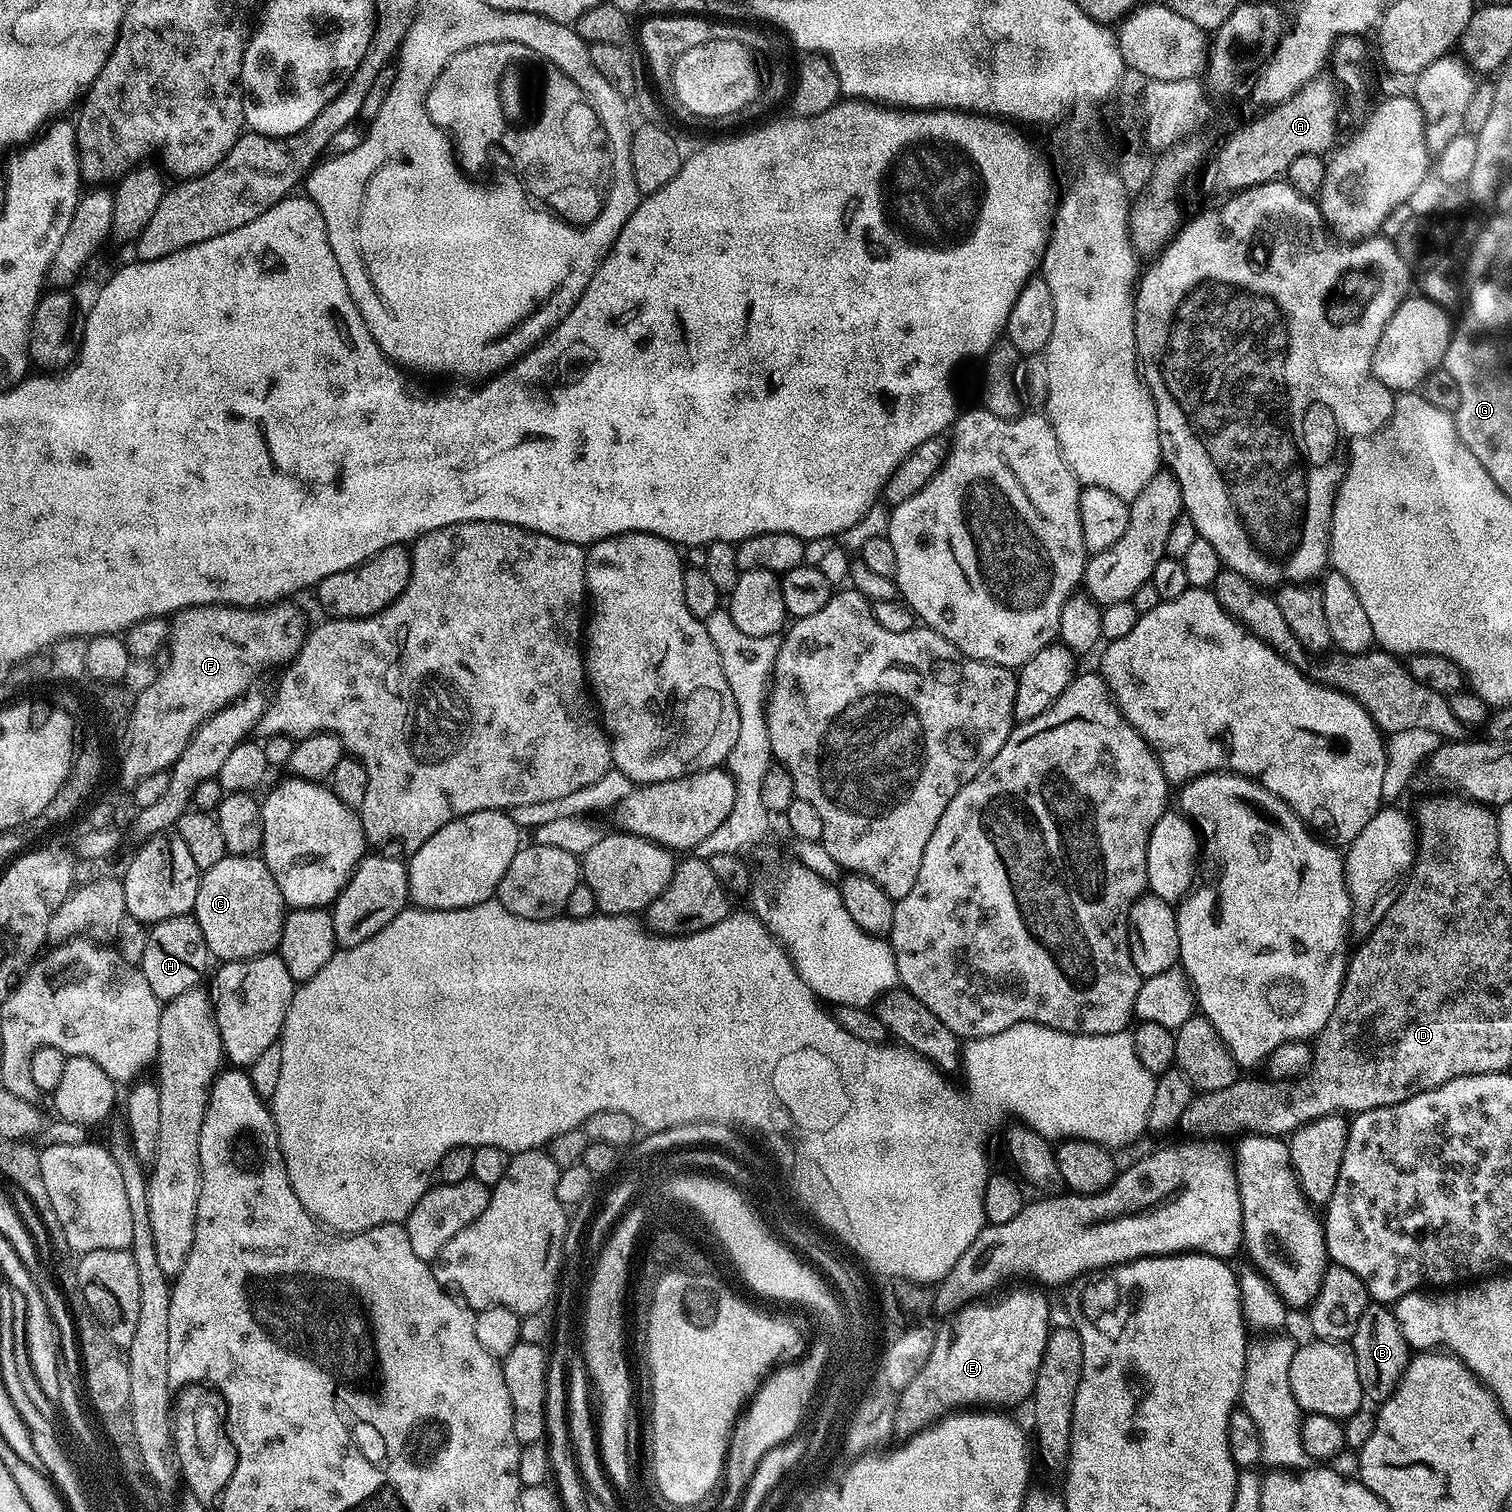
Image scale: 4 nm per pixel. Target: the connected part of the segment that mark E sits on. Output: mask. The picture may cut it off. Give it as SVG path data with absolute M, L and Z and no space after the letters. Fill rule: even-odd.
M1012 1292L997 1304L973 1302L951 1313L945 1319L948 1321L936 1328L934 1351L926 1366L922 1366L910 1386L900 1391L893 1422L895 1435L900 1438L915 1436L957 1410L1008 1410L1011 1404L1027 1401L1035 1390L1050 1331L1048 1300L1043 1296L1045 1293L1040 1292Z

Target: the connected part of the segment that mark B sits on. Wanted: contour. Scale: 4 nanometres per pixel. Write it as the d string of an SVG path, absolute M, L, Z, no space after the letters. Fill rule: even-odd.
M1368 1303L1366 1310L1362 1310L1362 1318L1358 1318L1358 1330L1354 1330L1350 1347L1358 1366L1358 1382L1362 1382L1365 1401L1390 1399L1410 1359L1410 1349L1396 1321L1395 1311L1382 1304Z

